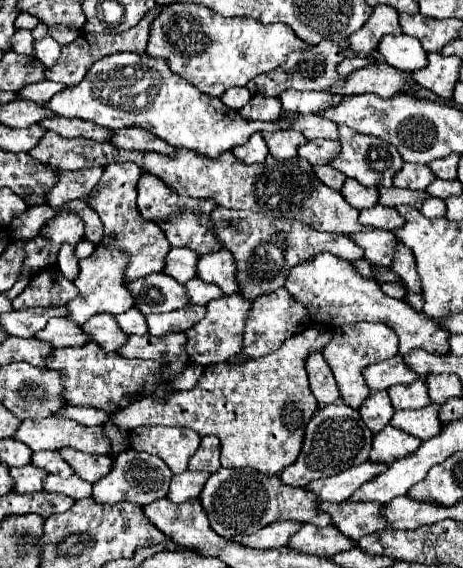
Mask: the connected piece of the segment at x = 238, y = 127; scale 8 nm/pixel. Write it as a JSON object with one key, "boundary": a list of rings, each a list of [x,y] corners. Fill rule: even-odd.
{"boundary":[[[117,53],[99,59],[77,87],[69,87],[61,95],[55,95],[47,107],[59,117],[91,121],[113,131],[141,127],[173,147],[185,147],[209,159],[217,159],[221,153],[247,143],[257,131],[289,129],[285,119],[273,123],[241,119],[237,111],[223,105],[221,99],[201,93],[189,81],[169,71],[163,59],[149,59],[145,53]]]}

